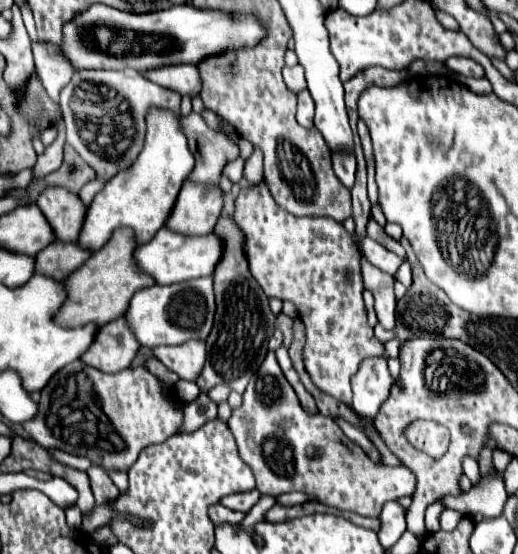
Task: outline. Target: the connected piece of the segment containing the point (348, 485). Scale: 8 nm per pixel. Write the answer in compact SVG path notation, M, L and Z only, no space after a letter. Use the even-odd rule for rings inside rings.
M273 351L267 353L259 371L251 377L241 407L233 409L229 417L229 429L235 435L241 459L253 469L256 489L262 495L303 491L325 505L367 517L379 517L385 501L411 495L417 483L413 471L405 465L387 467L373 463L331 419L323 415L309 417L297 401L297 395L285 379ZM345 443L353 443L353 451Z

